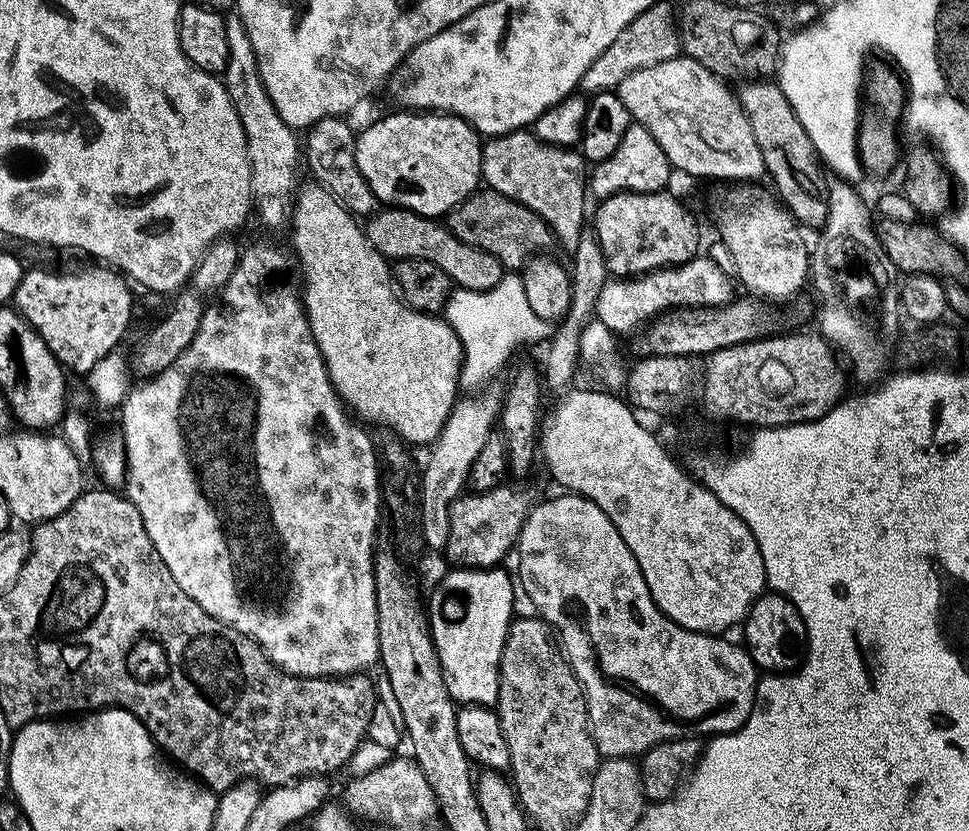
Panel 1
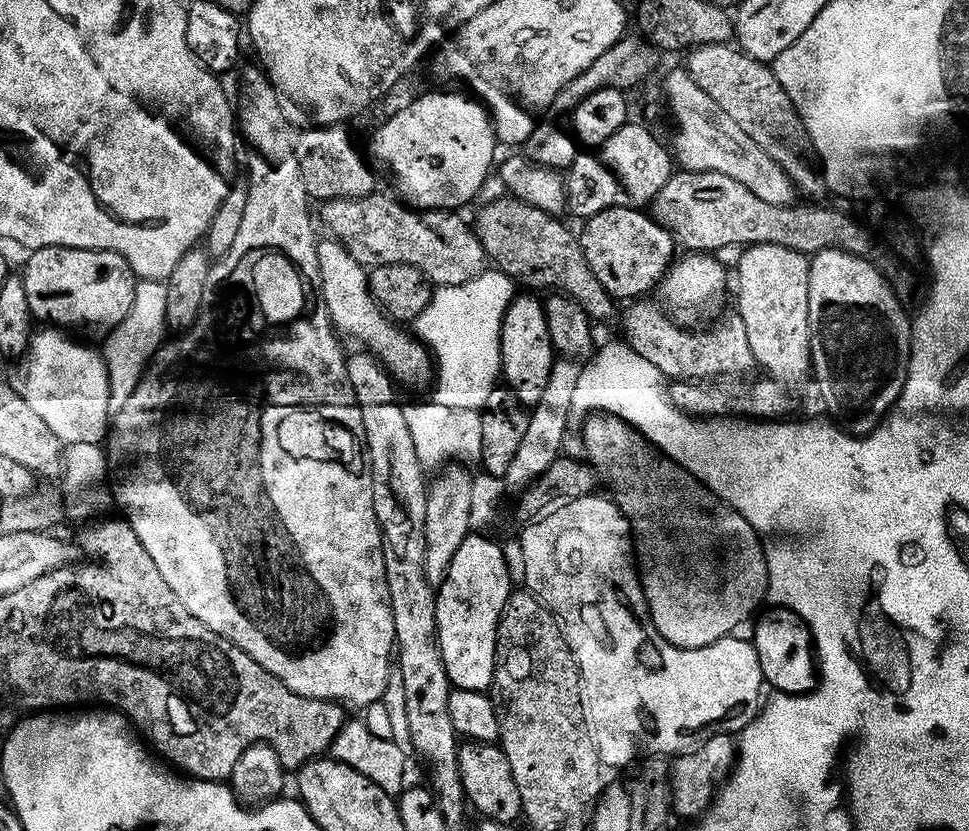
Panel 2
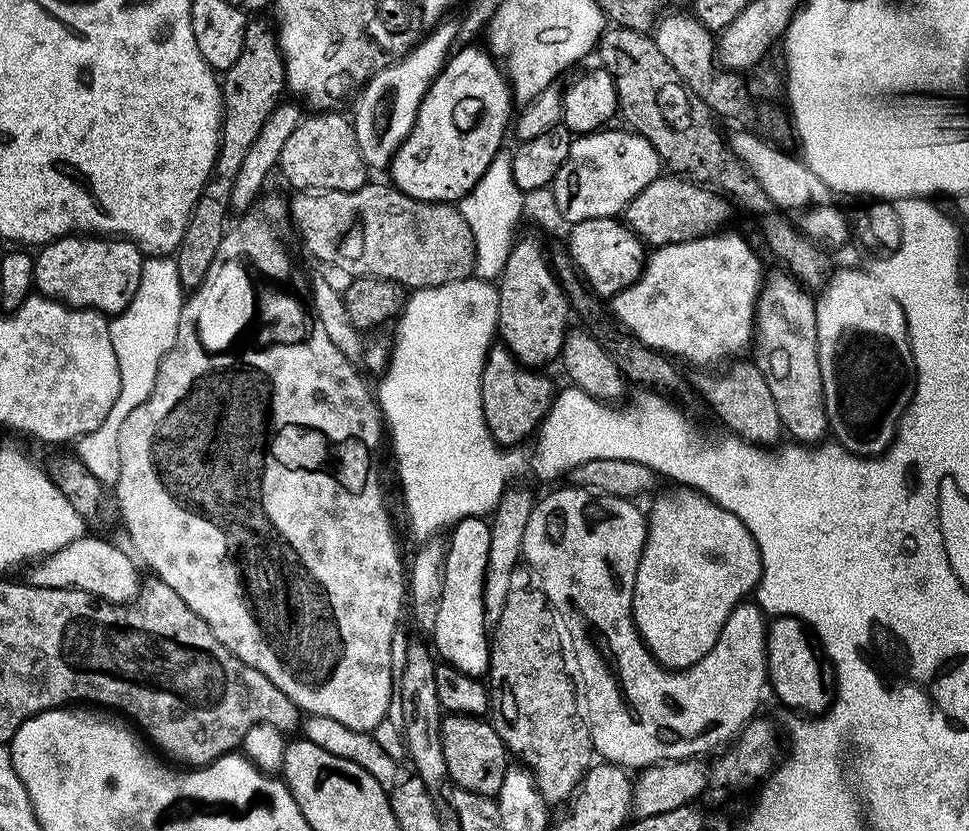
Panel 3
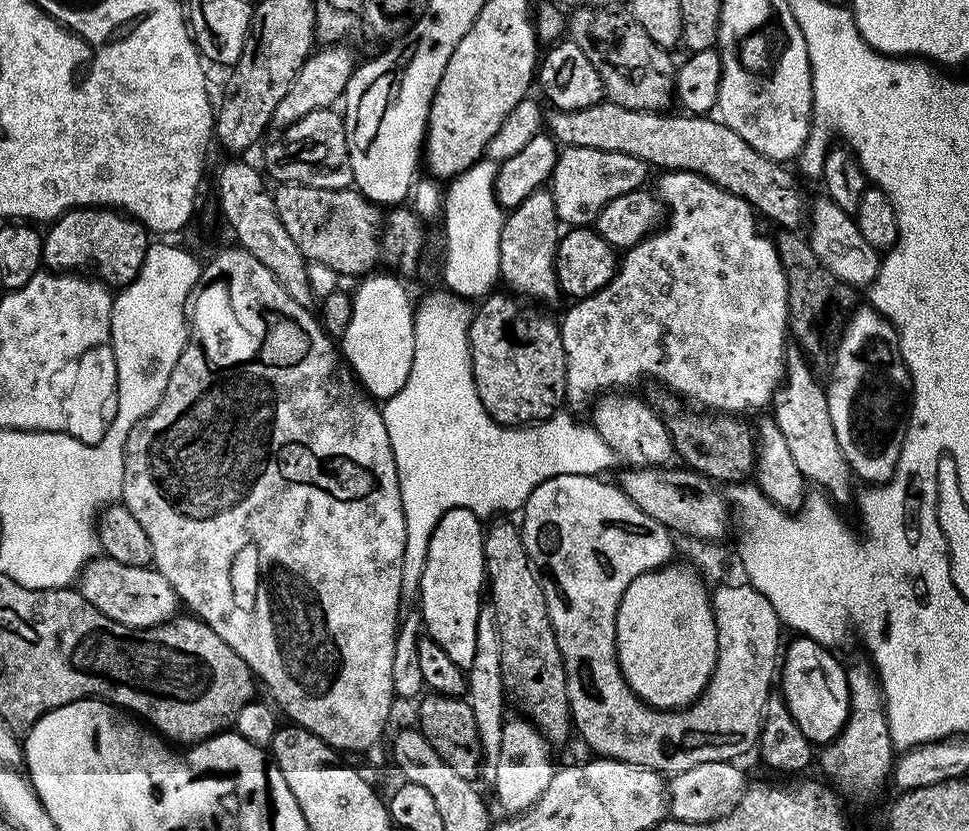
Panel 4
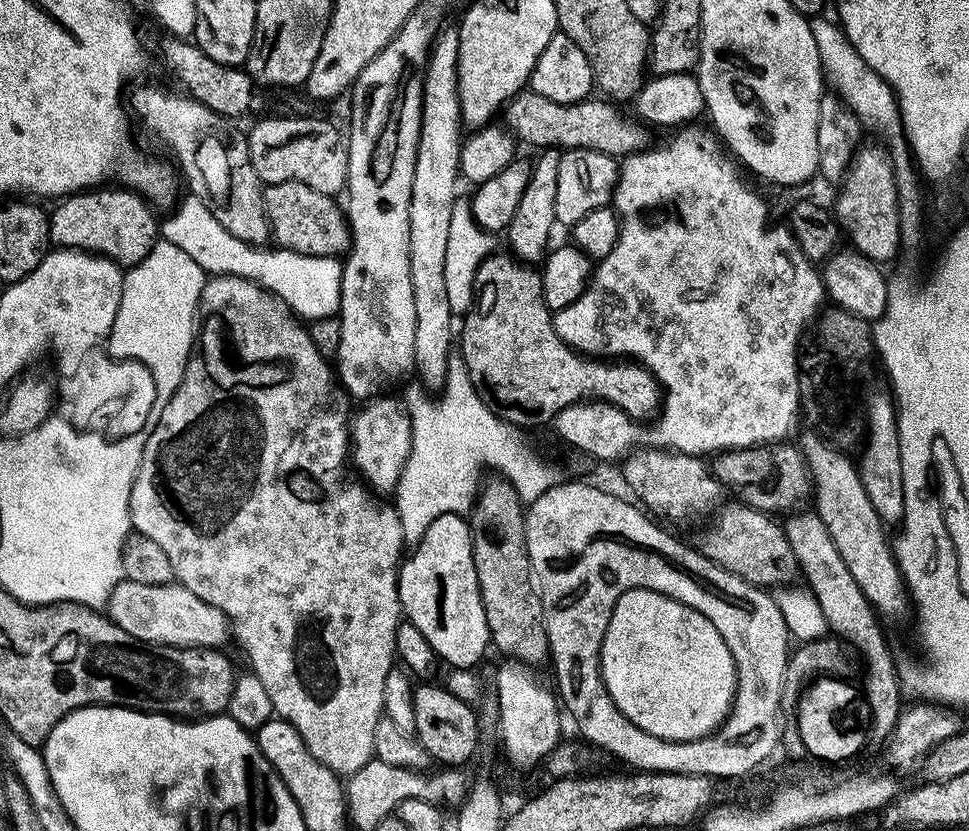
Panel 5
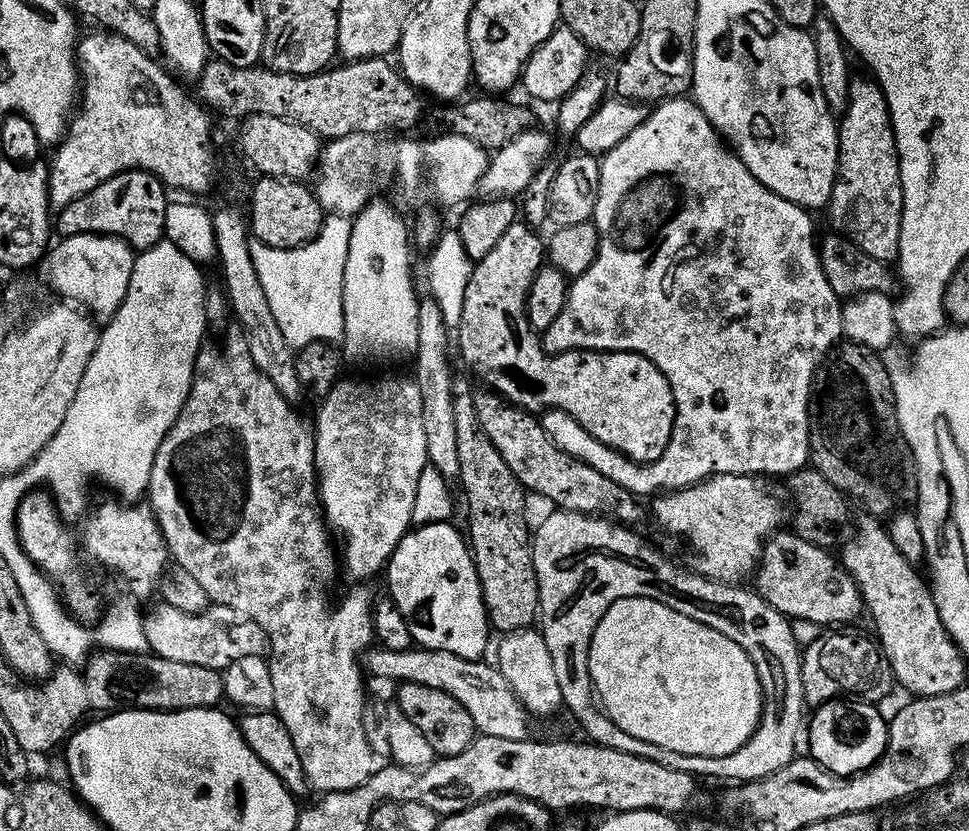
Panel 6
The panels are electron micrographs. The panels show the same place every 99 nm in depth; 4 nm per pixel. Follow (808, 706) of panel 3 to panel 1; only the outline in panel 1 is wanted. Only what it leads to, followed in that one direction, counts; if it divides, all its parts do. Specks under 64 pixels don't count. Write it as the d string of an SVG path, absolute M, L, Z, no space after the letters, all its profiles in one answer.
M765 591L752 604L742 625L744 631L743 647L747 648L757 669L768 674L788 674L799 669L804 663L804 654L808 651L808 635L802 614L780 592Z

